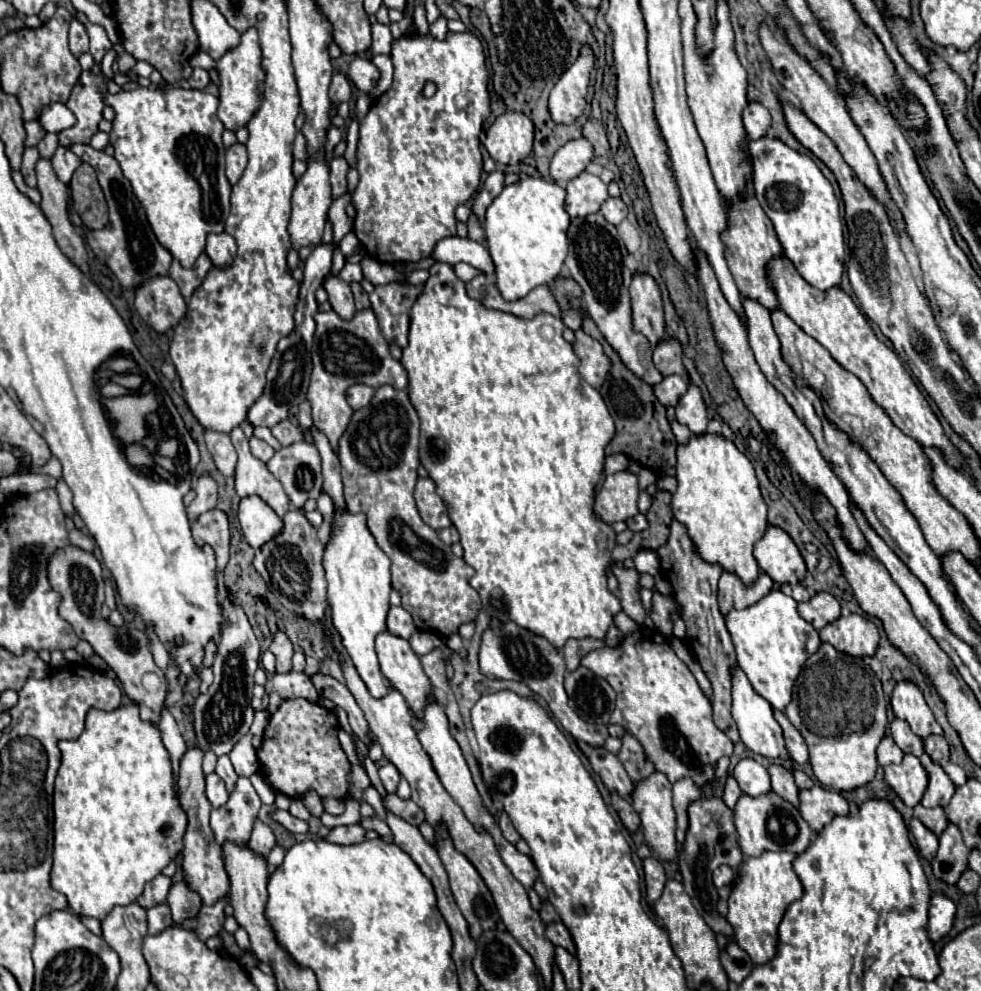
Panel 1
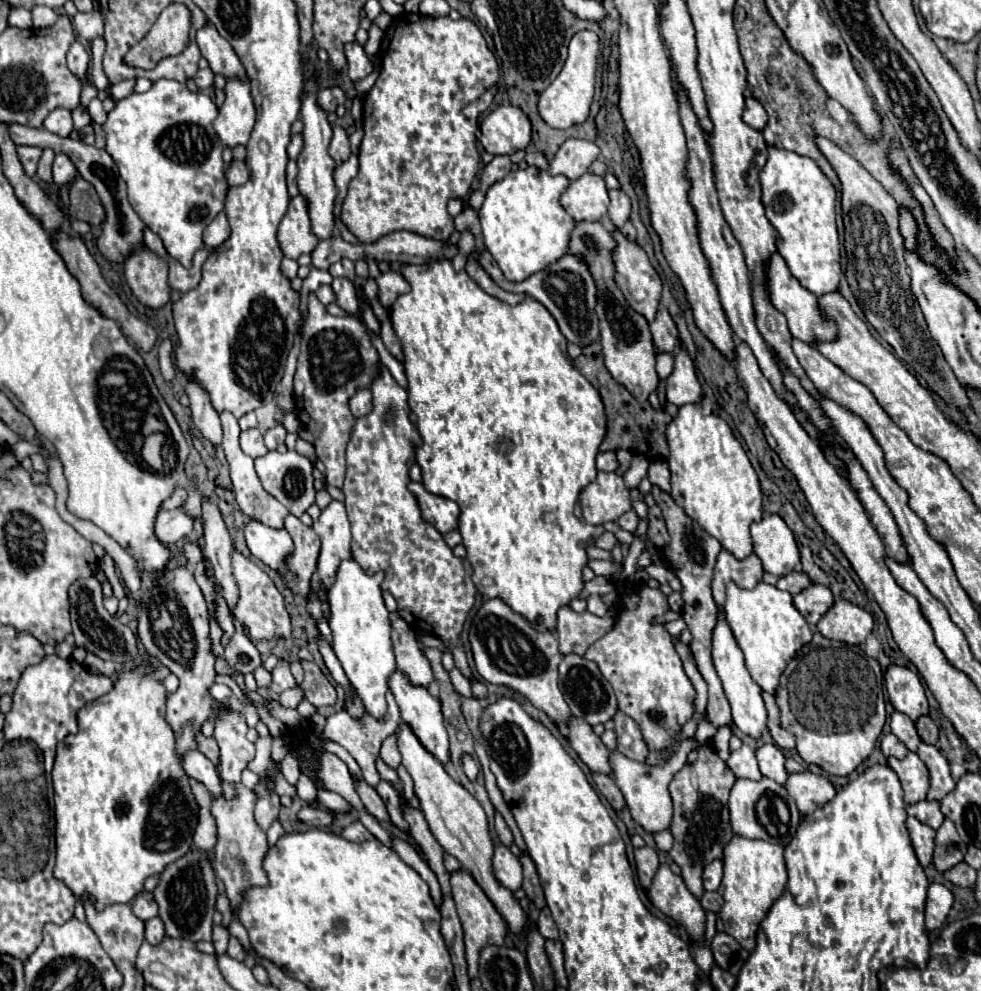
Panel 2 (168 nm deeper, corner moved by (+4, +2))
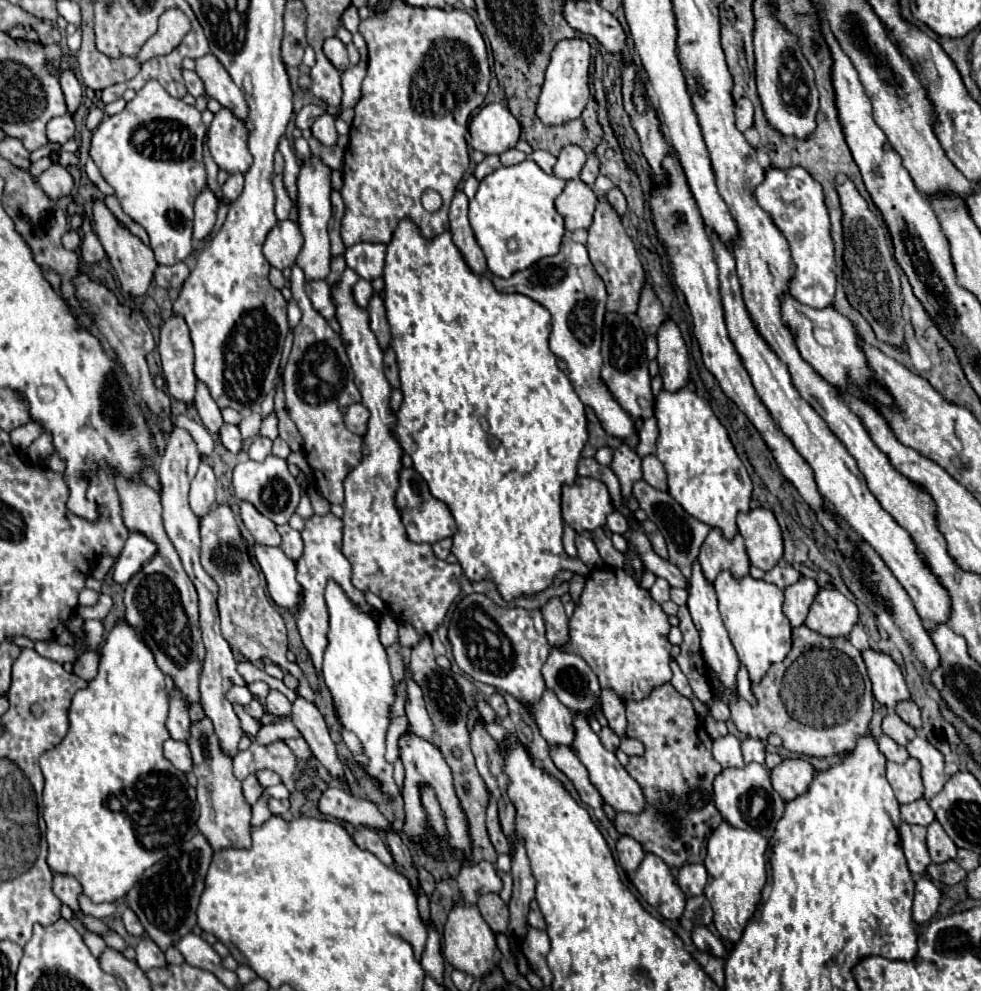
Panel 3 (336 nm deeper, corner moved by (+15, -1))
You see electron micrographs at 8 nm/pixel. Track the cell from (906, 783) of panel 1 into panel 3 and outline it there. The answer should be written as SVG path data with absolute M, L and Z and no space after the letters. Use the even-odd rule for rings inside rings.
M910 757L906 763L888 761L886 777L888 777L888 781L896 793L898 803L912 803L924 795L918 759Z

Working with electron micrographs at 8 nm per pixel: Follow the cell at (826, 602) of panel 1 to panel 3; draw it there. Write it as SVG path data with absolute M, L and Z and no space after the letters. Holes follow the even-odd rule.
M802 577L794 585L786 587L786 599L784 599L784 615L788 617L792 627L800 627L808 615L808 607L812 605L812 599L818 593L818 585L814 579Z

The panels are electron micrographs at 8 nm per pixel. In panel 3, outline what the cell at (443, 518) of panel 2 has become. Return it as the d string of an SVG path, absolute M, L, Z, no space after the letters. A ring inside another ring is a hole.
M412 467L400 471L400 485L398 485L398 491L396 491L396 509L400 511L400 517L402 517L402 523L406 527L410 541L414 541L414 543L430 543L432 545L436 541L452 537L458 531L448 505L438 501L428 491L428 485L422 479L422 475Z

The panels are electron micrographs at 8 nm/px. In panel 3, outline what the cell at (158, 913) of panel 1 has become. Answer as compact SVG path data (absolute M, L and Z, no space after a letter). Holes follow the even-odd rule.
M142 937L136 947L136 963L144 971L150 971L154 967L164 967L166 959L164 959L164 953L156 947L156 943L152 943L152 939Z

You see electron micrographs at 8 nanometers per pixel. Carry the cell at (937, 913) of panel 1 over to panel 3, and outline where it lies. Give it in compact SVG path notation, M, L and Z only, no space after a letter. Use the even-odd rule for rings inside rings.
M920 877L916 881L916 895L912 905L912 919L916 923L928 923L940 905L940 889L928 879Z

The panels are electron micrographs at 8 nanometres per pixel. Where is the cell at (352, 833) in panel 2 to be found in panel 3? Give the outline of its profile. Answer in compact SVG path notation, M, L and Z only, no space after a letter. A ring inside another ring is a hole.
M360 827L352 837L354 837L354 841L356 841L356 845L358 845L360 849L366 849L366 851L374 853L384 865L394 867L392 855L390 855L390 851L388 851L388 847L386 847L386 843L382 841L382 837L380 837L378 831L368 829L368 827Z

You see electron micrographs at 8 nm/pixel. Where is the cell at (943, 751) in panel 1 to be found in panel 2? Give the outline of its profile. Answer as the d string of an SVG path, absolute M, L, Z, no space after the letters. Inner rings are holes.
M921 716L915 726L917 726L917 732L925 744L937 744L939 728L935 726L935 722L929 716Z

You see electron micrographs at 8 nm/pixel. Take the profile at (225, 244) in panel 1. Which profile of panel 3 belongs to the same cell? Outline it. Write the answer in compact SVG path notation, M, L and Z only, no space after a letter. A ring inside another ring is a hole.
M204 187L200 195L194 201L194 239L202 241L214 227L218 211L218 199L210 191L210 187Z

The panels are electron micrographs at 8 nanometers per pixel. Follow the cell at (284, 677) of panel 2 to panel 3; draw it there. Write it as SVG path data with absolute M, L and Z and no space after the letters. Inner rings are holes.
M270 691L266 697L266 711L276 717L290 717L290 707L292 703L280 691Z

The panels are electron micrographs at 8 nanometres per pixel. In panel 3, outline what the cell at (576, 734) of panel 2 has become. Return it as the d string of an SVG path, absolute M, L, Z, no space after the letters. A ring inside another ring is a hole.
M546 689L542 697L530 705L530 711L548 745L572 745L572 713L550 689Z

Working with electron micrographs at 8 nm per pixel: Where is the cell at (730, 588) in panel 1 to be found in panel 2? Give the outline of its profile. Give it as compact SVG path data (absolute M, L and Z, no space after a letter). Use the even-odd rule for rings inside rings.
M721 550L717 564L715 564L713 584L711 584L715 602L723 606L725 588L729 582L735 582L739 588L751 590L761 582L761 576L763 576L763 566L755 554L751 554L747 560L737 560L727 550Z

